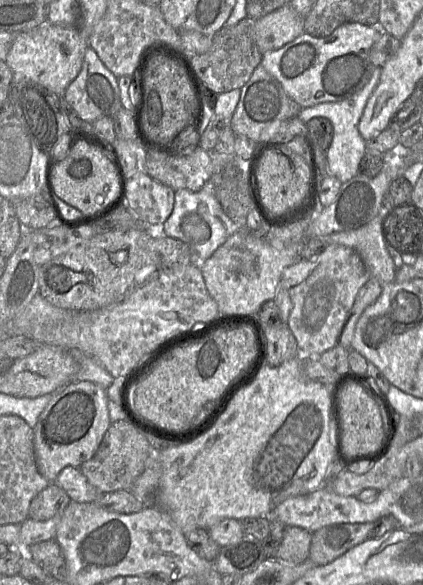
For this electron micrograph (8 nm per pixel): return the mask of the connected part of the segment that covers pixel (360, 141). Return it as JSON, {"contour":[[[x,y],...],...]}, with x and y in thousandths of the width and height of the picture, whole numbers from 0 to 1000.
{"contour":[[[889,116],[870,142],[842,161],[809,173],[759,176],[738,183],[714,185],[704,202],[726,210],[738,202],[766,200],[783,207],[787,238],[773,256],[778,299],[799,304],[809,315],[849,299],[849,280],[868,258],[868,244],[853,232],[846,212],[863,179],[896,142],[901,116]]]}

